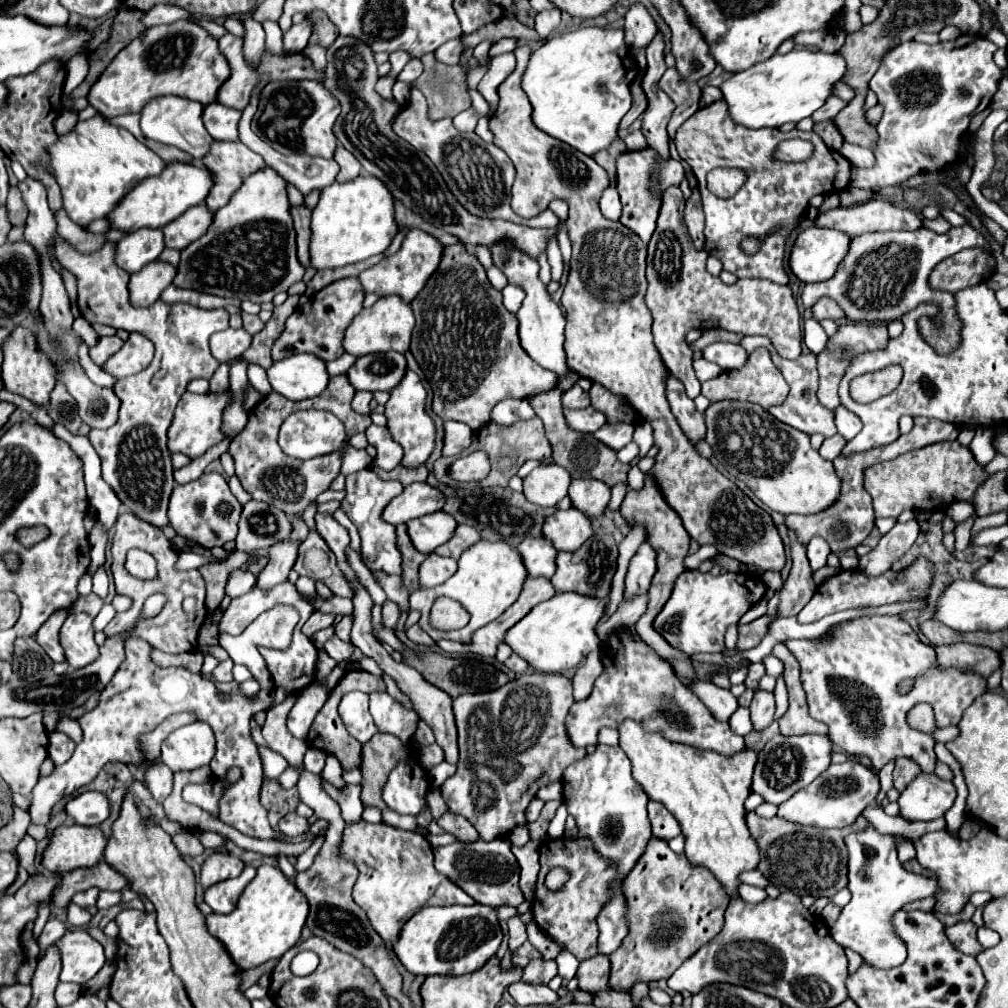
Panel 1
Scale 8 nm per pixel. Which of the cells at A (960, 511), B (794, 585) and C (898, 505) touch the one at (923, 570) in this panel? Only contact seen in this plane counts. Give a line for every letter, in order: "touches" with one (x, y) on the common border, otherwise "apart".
A: apart
B: touches (807, 602)
C: apart

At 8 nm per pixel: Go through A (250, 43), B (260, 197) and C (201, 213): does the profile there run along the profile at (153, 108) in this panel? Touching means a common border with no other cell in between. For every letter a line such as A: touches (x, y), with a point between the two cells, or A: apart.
A: apart
B: apart
C: apart

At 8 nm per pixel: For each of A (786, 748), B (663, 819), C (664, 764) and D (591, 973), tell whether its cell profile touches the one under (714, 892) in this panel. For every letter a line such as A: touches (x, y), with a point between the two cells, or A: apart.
A: apart
B: touches (659, 838)
C: touches (710, 872)
D: touches (609, 972)

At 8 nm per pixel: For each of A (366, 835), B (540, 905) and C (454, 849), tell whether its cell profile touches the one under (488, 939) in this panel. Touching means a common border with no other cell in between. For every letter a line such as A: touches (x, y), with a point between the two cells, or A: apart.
A: touches (431, 905)
B: apart
C: touches (485, 904)

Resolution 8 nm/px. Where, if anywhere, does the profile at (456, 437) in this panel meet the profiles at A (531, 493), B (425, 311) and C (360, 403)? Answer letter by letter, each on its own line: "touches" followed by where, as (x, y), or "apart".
A: apart
B: touches (460, 422)
C: apart

